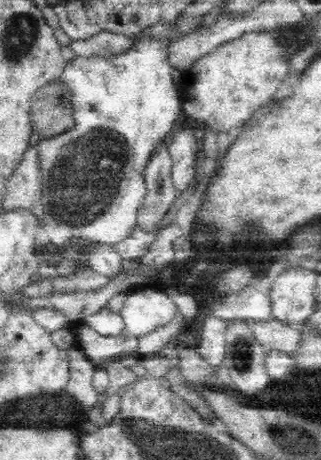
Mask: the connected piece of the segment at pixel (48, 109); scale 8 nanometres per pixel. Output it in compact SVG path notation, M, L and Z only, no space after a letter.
M58 75L35 92L30 110L34 132L54 137L76 128L74 89Z

